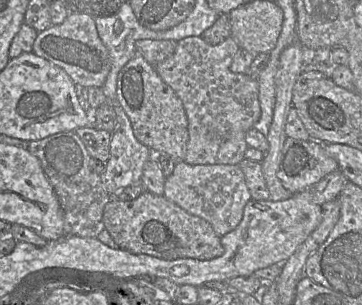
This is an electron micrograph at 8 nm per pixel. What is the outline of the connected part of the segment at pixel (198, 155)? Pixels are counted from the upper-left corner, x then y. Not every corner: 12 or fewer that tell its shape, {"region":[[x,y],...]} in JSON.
{"region":[[200,36],[155,71],[183,103],[185,162],[238,165],[260,119],[240,50]]}

